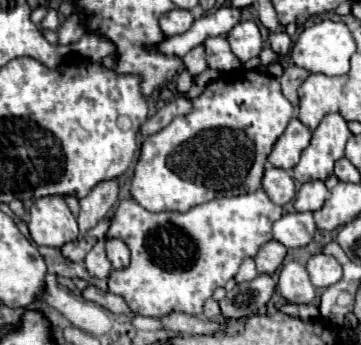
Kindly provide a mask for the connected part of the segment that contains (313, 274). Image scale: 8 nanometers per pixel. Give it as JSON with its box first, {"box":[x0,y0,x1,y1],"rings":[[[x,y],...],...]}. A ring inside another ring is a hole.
{"box":[306,254,342,288],"rings":[[[316,254],[306,262],[306,270],[316,288],[328,288],[342,278],[342,266],[334,256]]]}

